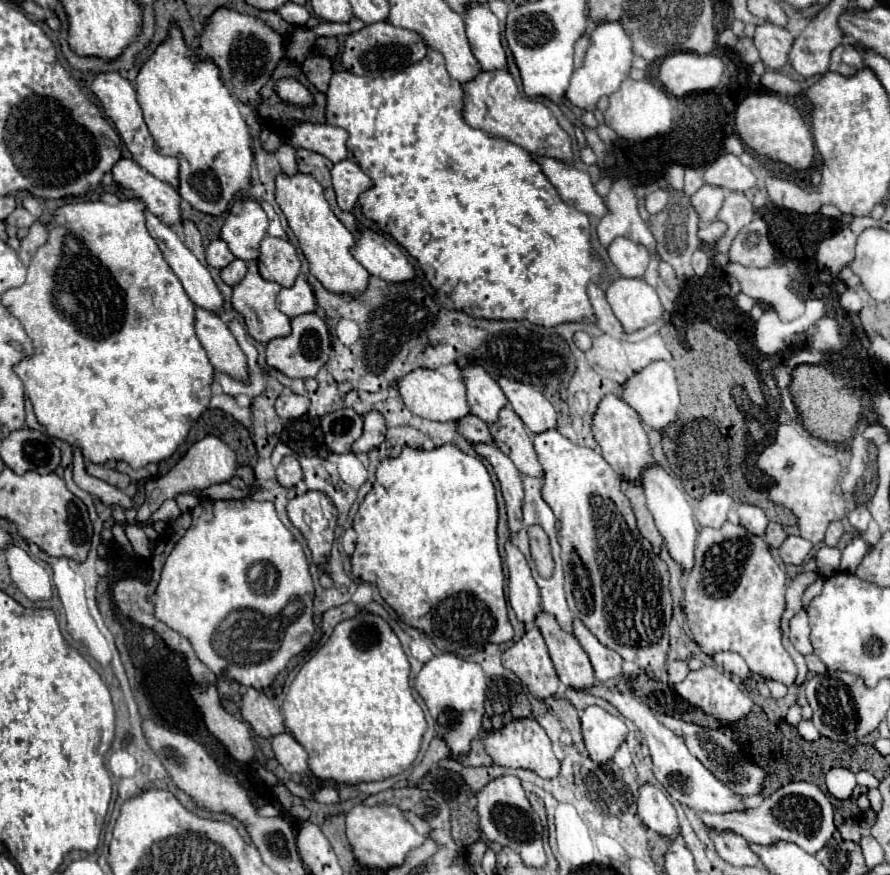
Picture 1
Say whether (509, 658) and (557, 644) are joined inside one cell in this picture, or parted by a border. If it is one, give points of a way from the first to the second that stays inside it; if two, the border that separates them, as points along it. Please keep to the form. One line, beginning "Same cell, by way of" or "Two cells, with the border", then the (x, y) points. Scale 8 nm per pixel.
Two cells, with the border (534, 624), (540, 629), (546, 641), (550, 658), (554, 663), (554, 668), (558, 673), (562, 688)

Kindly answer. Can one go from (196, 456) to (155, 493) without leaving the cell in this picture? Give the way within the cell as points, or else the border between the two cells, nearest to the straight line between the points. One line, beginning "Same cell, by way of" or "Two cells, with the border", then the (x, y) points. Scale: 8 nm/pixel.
Same cell, by way of (175, 473)

